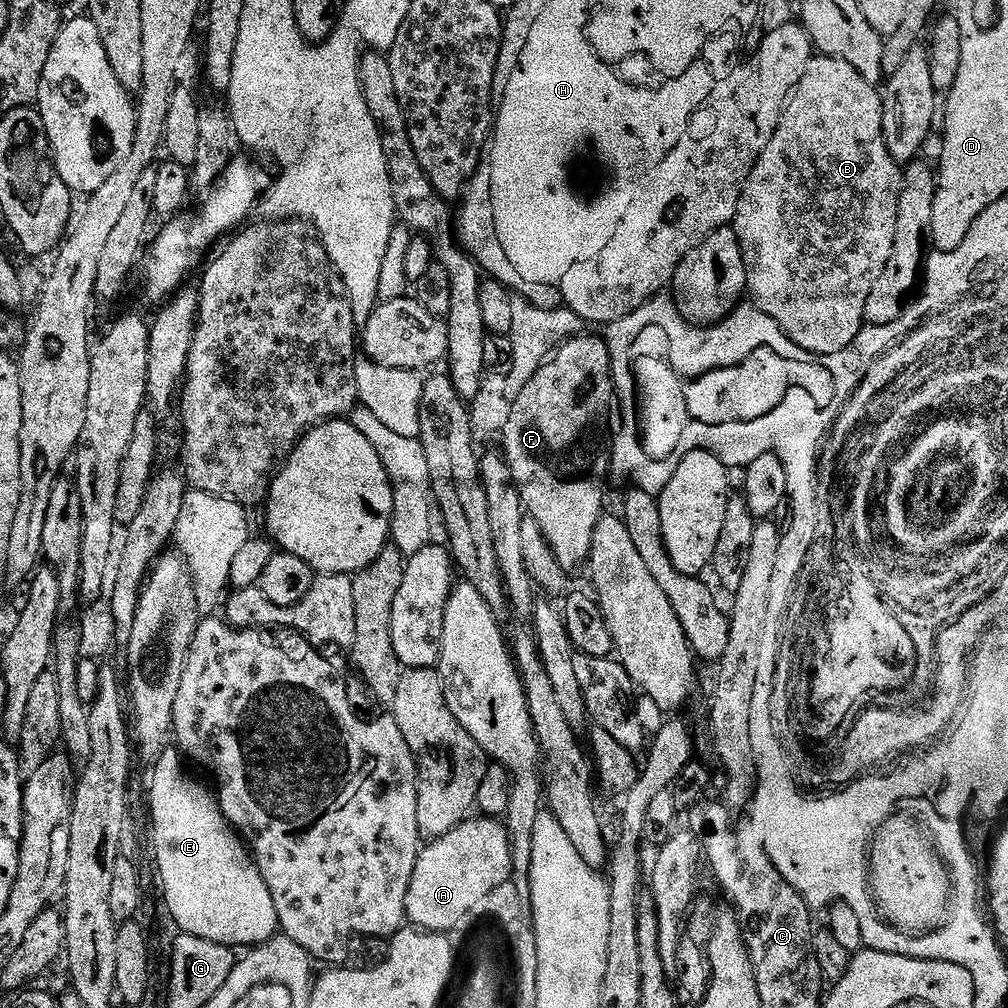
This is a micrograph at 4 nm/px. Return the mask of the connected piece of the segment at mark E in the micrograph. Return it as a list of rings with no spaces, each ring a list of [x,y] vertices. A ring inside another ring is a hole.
[[[165,747],[164,751],[156,757],[152,768],[152,848],[156,851],[156,864],[160,867],[160,888],[164,891],[166,906],[181,933],[188,936],[206,938],[207,941],[218,942],[231,948],[246,946],[245,948],[256,947],[257,944],[265,944],[273,939],[279,931],[277,922],[277,911],[274,907],[273,895],[266,886],[262,874],[258,870],[255,860],[252,859],[251,851],[244,843],[239,832],[233,828],[232,823],[222,814],[217,793],[211,787],[207,788],[200,780],[195,780],[190,773],[184,769],[186,760],[175,747]]]

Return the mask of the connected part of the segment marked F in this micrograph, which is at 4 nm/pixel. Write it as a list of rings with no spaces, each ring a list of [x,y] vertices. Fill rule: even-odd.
[[[577,334],[571,340],[565,340],[551,357],[540,367],[534,374],[534,378],[530,378],[530,382],[526,382],[526,386],[522,386],[522,390],[511,401],[511,408],[508,412],[508,421],[502,433],[502,441],[504,440],[504,448],[502,455],[507,461],[509,470],[512,472],[512,481],[515,488],[520,492],[520,500],[526,509],[527,515],[534,518],[534,522],[538,522],[538,526],[542,526],[542,534],[546,534],[546,542],[550,542],[550,546],[554,550],[554,558],[558,558],[558,566],[562,566],[565,574],[572,574],[572,571],[581,564],[587,565],[588,555],[592,552],[592,543],[594,542],[594,526],[598,526],[601,516],[605,515],[604,508],[604,479],[610,476],[610,428],[608,432],[608,411],[613,411],[614,389],[612,387],[612,355],[608,349],[607,339],[596,336],[584,336],[585,334]]]

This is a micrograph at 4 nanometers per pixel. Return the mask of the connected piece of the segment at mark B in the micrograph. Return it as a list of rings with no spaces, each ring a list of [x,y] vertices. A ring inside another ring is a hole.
[[[813,55],[810,66],[806,66],[806,74],[800,76],[800,84],[792,93],[784,112],[780,115],[778,126],[774,130],[774,138],[770,138],[770,146],[762,150],[754,170],[744,187],[742,198],[738,202],[736,216],[731,227],[736,229],[736,237],[742,246],[742,258],[748,271],[747,295],[758,310],[762,310],[792,339],[802,350],[814,354],[838,354],[858,338],[860,329],[865,327],[864,311],[866,298],[870,298],[870,290],[874,290],[874,282],[886,270],[886,262],[890,262],[890,254],[894,250],[894,230],[898,230],[898,208],[902,198],[904,185],[904,168],[894,158],[890,158],[890,150],[886,150],[886,138],[882,126],[884,101],[879,87],[866,78],[850,62],[842,62],[833,56]]]

